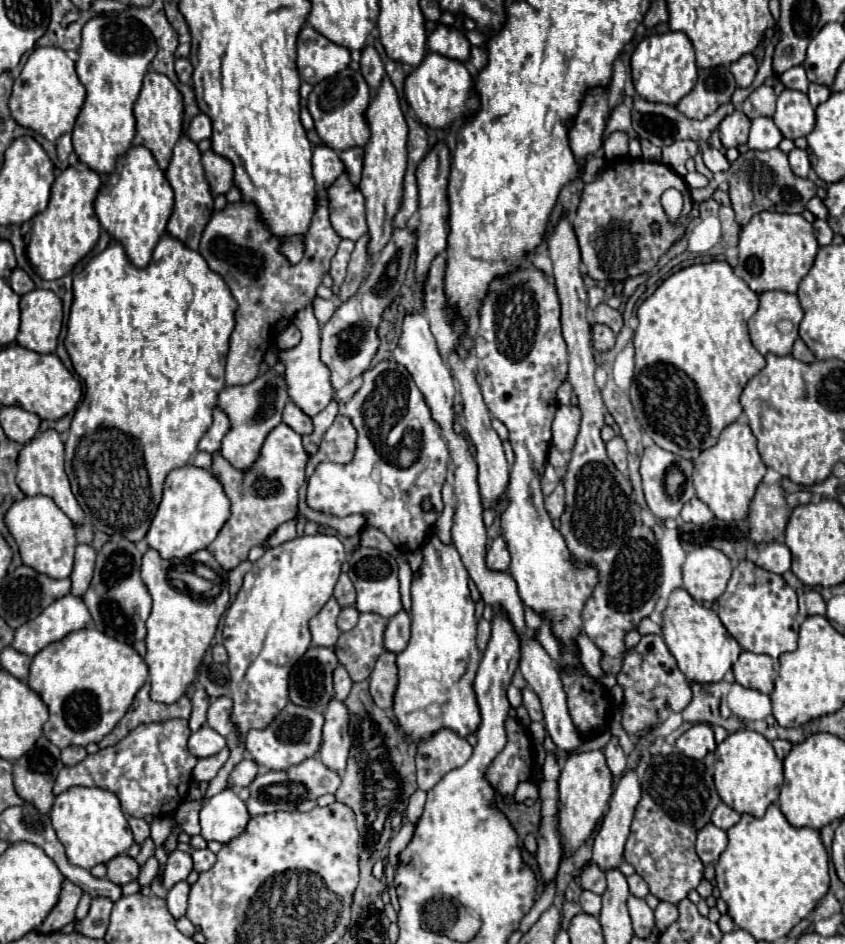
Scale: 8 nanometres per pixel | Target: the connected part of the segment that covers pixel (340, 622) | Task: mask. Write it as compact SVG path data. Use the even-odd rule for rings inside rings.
M345 607L345 609L341 609L339 619L337 619L337 627L339 627L341 631L351 631L351 629L355 627L355 623L357 623L357 617L359 617L359 611L357 611L355 607Z

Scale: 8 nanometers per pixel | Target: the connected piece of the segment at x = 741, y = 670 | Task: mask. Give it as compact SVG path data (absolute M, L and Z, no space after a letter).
M743 651L737 663L733 665L733 673L735 673L735 681L743 687L749 687L761 693L773 691L775 667L769 655L755 655L755 653Z

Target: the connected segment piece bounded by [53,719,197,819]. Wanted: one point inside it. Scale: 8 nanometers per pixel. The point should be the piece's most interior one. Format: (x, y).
(150, 770)

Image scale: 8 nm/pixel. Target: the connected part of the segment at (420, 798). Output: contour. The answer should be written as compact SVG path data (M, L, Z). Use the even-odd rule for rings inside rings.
M415 791L415 795L411 795L409 799L409 805L407 805L407 819L411 823L417 823L421 813L423 813L423 807L425 807L425 793L423 791Z

